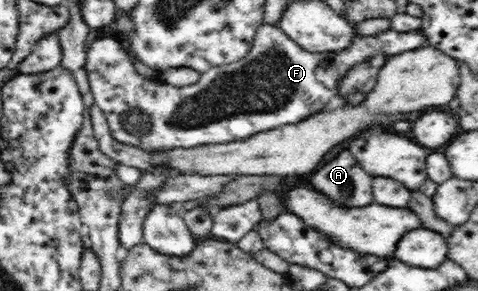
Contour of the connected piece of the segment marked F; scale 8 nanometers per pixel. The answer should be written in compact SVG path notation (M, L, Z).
M262 24L251 41L250 49L236 61L207 69L192 85L176 87L140 75L126 48L116 37L96 38L88 47L86 72L94 103L105 114L110 136L120 143L137 147L140 152L178 149L179 146L224 144L243 141L261 132L269 132L284 125L299 124L322 111L330 99L339 93L346 73L358 64L366 64L379 53L387 56L404 53L426 45L421 30L400 33L394 30L379 34L354 34L351 44L341 50L311 51L292 41L278 25Z

